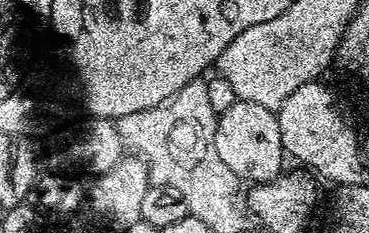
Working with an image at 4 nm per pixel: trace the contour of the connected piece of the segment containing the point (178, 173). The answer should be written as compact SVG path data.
M206 79L188 81L166 102L123 115L120 120L127 148L135 147L146 160L153 185L172 185L180 193L198 193L202 183L210 183L214 171L224 171L224 160L216 153L216 125L218 116L208 98Z

